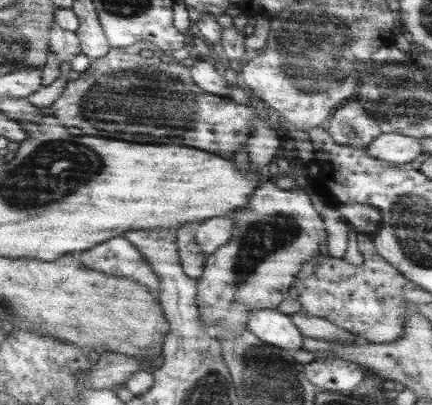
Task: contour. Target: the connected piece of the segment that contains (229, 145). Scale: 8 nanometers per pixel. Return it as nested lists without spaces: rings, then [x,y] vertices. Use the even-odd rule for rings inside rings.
[[[136,43],[124,49],[109,49],[100,59],[90,61],[81,74],[68,80],[62,93],[48,108],[55,122],[65,128],[78,127],[81,135],[84,136],[122,141],[122,107],[124,107],[124,141],[138,143],[138,133],[140,133],[140,143],[144,145],[156,145],[156,143],[188,145],[229,160],[234,157],[235,151],[245,147],[252,118],[255,114],[260,114],[251,106],[202,91],[190,79],[188,68],[178,65],[171,55],[168,56],[157,50],[152,52],[151,57],[141,57]]]

